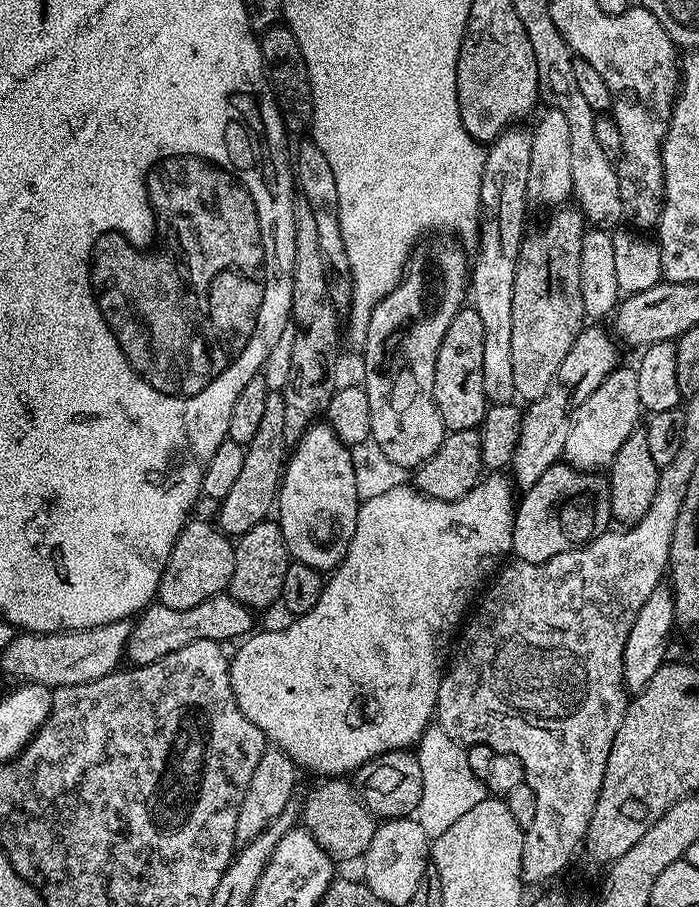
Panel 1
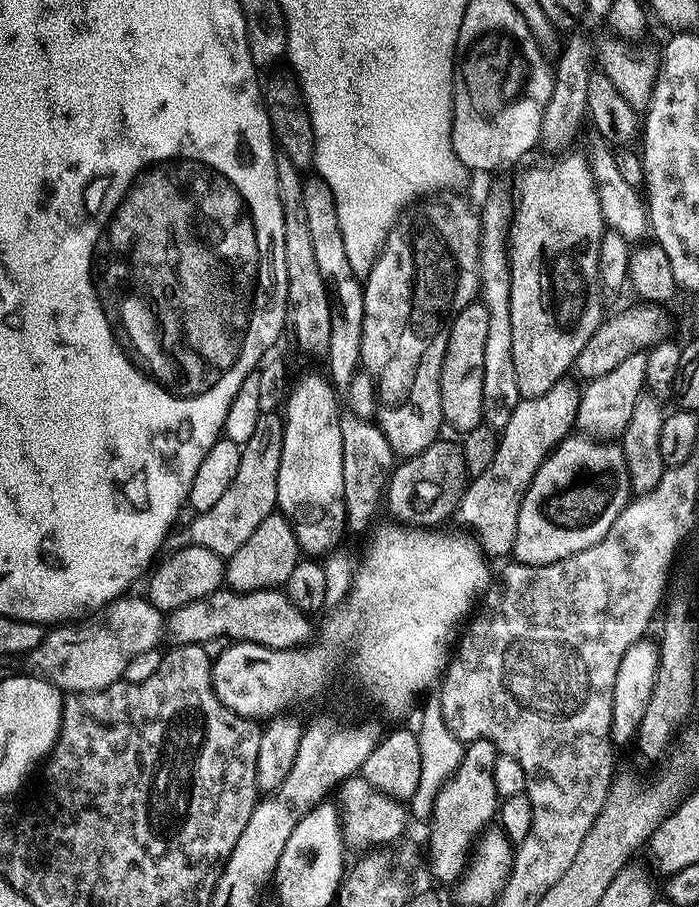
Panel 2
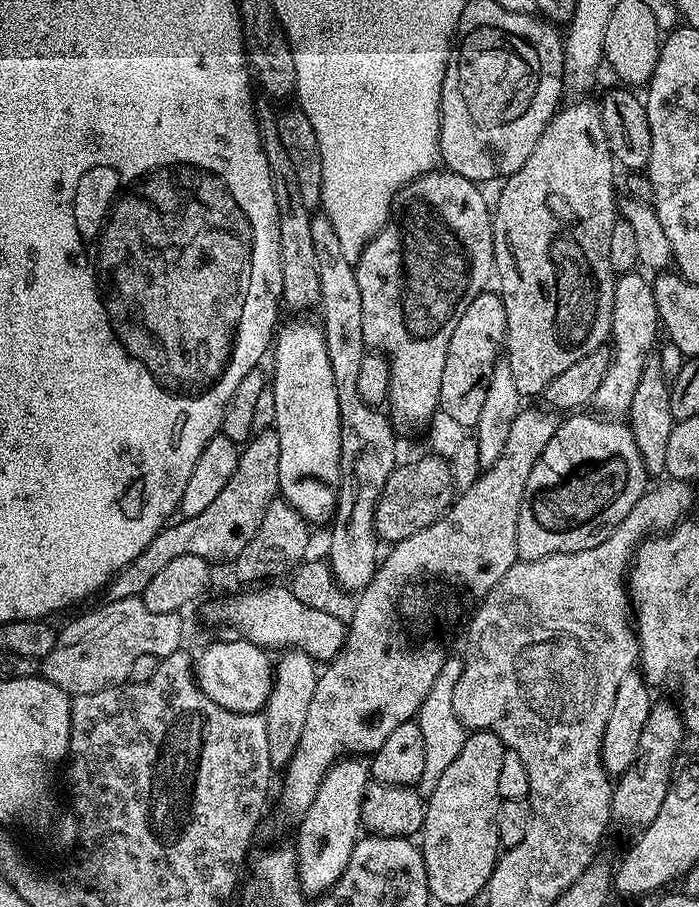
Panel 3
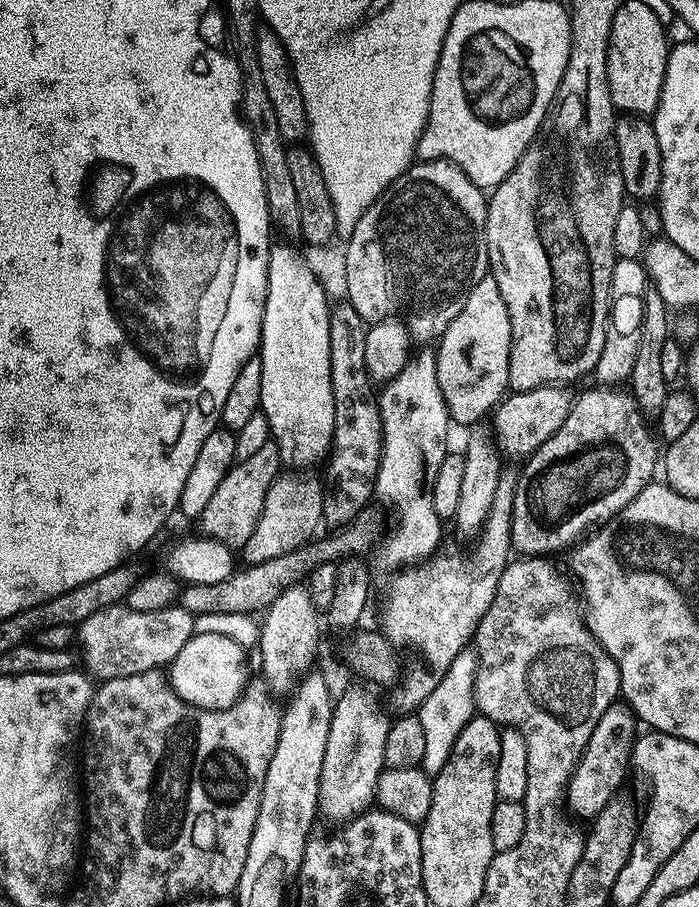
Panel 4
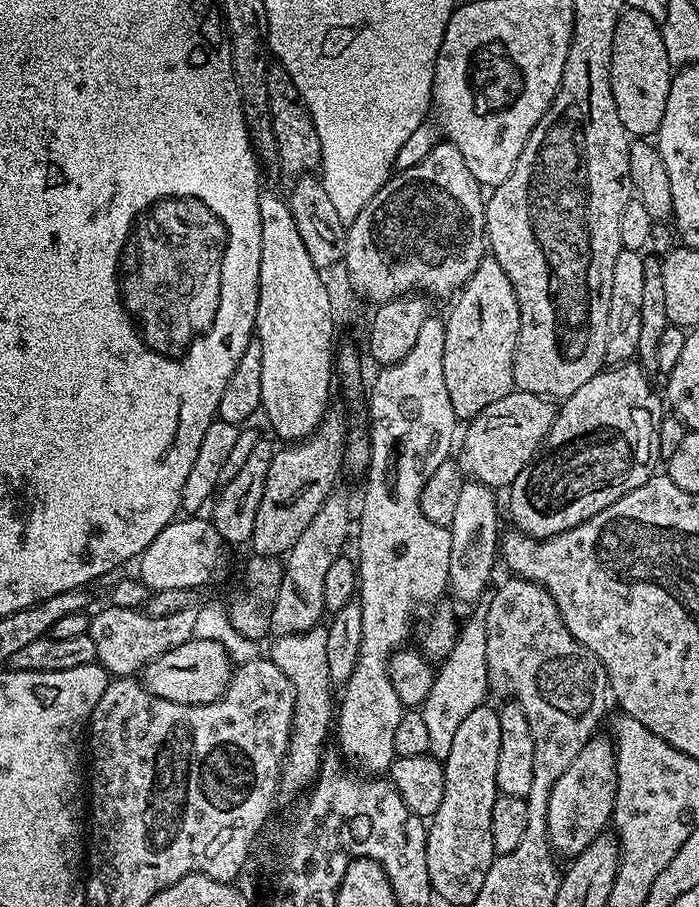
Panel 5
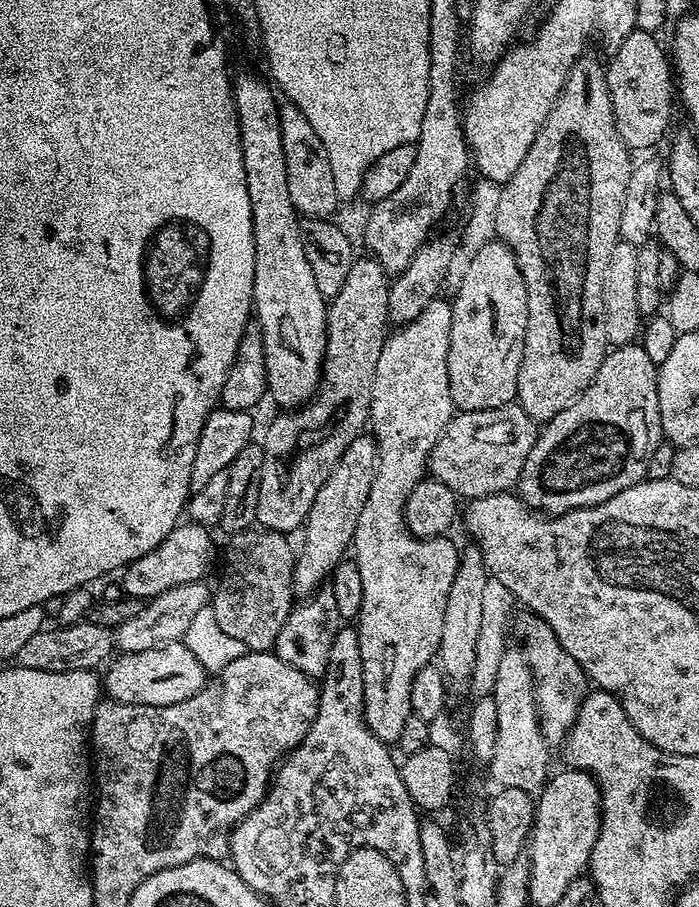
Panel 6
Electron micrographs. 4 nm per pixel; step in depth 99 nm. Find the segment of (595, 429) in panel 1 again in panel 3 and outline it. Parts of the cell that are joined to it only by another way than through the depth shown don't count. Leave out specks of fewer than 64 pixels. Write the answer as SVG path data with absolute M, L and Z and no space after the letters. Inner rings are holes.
M633 270L617 275L612 286L614 290L610 333L612 349L608 369L606 374L602 374L602 386L598 386L594 401L595 407L601 408L601 410L599 409L601 413L612 418L627 413L630 398L634 398L634 389L638 386L638 382L642 382L644 363L648 361L648 357L657 343L658 319L652 286L648 276L647 278L639 276L638 273L639 271Z

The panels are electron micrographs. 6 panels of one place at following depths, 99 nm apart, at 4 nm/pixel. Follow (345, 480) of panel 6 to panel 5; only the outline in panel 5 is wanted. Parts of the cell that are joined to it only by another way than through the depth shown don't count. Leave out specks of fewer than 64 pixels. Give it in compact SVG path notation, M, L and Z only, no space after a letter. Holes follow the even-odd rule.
M339 494L328 497L328 501L314 514L314 522L306 526L302 538L294 542L292 549L286 554L283 565L284 577L278 586L278 598L272 611L271 631L276 636L298 634L317 627L325 619L324 599L322 598L326 570L339 556L345 555L344 543L348 540L348 527L354 524L354 516L348 513L348 504Z

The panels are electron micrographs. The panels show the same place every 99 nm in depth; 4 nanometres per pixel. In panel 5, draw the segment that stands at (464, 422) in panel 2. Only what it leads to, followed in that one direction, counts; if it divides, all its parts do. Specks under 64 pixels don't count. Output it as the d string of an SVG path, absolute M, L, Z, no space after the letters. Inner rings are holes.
M491 258L481 260L478 270L459 289L456 298L456 305L444 320L446 346L442 354L442 375L446 377L446 394L450 394L450 406L454 406L457 421L467 422L514 390L512 359L516 353L520 315L516 287L506 278L506 270Z

